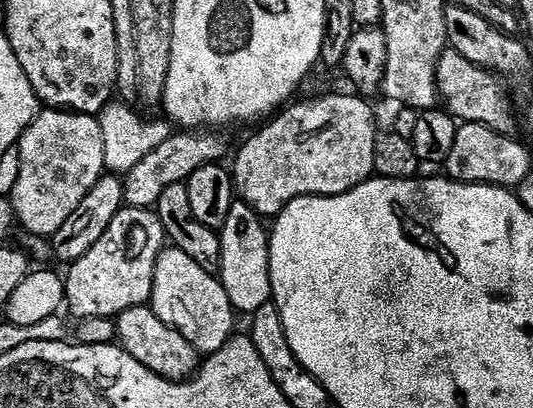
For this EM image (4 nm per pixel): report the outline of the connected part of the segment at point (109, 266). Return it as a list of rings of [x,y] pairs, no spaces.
[[[124,207],[120,209],[111,221],[111,225],[107,227],[107,231],[104,231],[103,237],[99,239],[89,251],[87,251],[87,255],[83,255],[78,261],[74,261],[68,266],[69,273],[67,272],[67,276],[65,277],[65,299],[67,302],[67,309],[70,309],[70,311],[77,316],[77,319],[84,319],[86,317],[112,317],[116,319],[121,316],[123,311],[127,311],[136,305],[146,304],[153,295],[155,271],[157,270],[157,256],[161,254],[162,249],[166,248],[166,245],[167,232],[165,224],[161,222],[161,216],[157,214],[157,212],[153,209],[135,209],[132,207]]]

